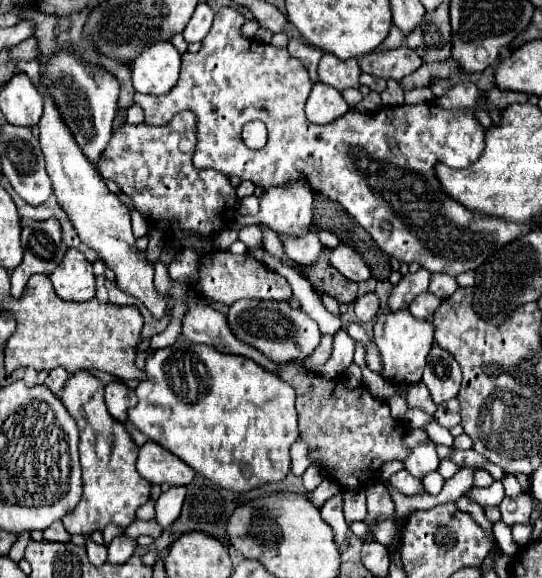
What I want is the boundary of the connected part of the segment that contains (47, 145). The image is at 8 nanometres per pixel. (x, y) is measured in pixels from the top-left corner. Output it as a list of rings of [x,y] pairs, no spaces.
[[[45,96],[45,112],[39,128],[39,142],[45,154],[49,178],[53,182],[53,192],[61,208],[67,212],[71,224],[75,226],[81,242],[91,246],[115,272],[117,286],[123,292],[139,298],[155,318],[163,318],[167,314],[169,302],[165,296],[157,294],[153,284],[153,264],[147,260],[145,252],[139,252],[135,246],[135,236],[131,232],[131,210],[115,194],[109,192],[105,180],[97,174],[93,164],[89,164],[81,148],[77,148],[77,142],[73,140],[73,136],[69,136],[65,124],[61,124],[61,116],[57,116],[57,110],[53,108],[53,100],[49,100],[49,96]]]

